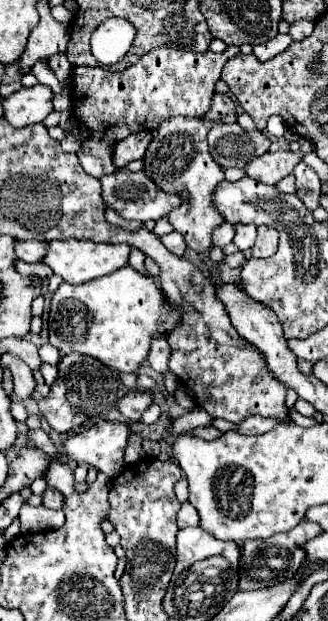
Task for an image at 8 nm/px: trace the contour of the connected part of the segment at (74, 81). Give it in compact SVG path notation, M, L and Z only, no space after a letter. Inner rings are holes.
M231 45L223 53L191 53L179 49L153 49L145 53L135 65L127 67L123 73L111 73L103 67L73 67L71 73L71 97L73 97L73 117L83 125L89 135L81 141L77 157L85 173L93 177L103 177L117 167L113 165L113 147L137 131L153 131L161 121L171 117L203 117L211 105L215 93L215 83L221 77L225 63L235 57L237 49Z

